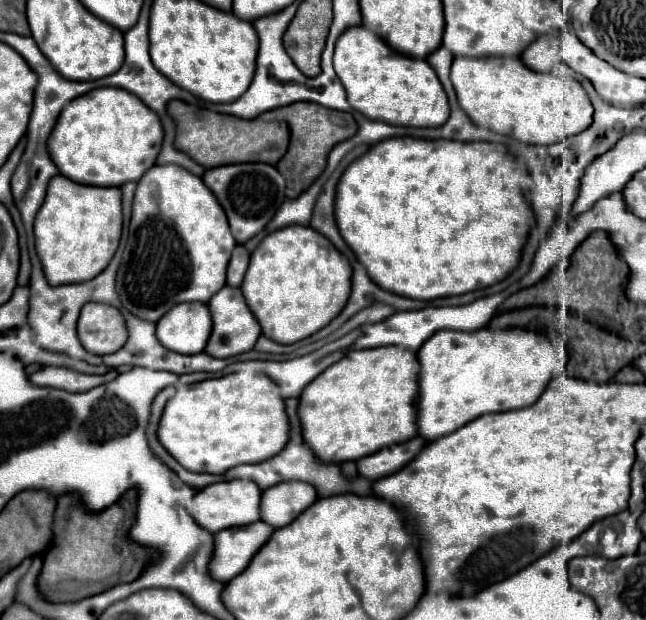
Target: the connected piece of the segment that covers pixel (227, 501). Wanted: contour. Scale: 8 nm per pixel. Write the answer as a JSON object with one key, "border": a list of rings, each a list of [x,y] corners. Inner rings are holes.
{"border":[[[233,479],[233,481],[221,481],[213,483],[209,487],[203,487],[191,501],[189,501],[189,513],[201,523],[207,531],[223,531],[229,527],[241,527],[251,525],[261,519],[261,489],[247,481],[247,479]]]}

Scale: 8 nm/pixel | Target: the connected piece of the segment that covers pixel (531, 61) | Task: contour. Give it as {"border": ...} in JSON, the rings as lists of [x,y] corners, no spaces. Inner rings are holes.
{"border":[[[547,33],[535,39],[523,53],[521,53],[523,63],[531,67],[533,71],[549,73],[555,63],[559,61],[559,33]]]}

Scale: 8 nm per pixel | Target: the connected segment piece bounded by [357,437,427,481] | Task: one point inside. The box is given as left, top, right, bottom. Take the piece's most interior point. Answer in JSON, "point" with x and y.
{"point":[391,459]}

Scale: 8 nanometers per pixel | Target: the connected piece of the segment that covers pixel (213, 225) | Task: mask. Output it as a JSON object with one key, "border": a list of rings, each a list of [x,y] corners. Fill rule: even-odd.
{"border":[[[177,165],[151,167],[137,183],[133,199],[133,217],[129,225],[129,241],[117,273],[117,293],[121,295],[123,309],[141,319],[159,321],[177,303],[207,303],[225,285],[227,265],[235,245],[237,241],[231,235],[227,215],[201,177]]]}

